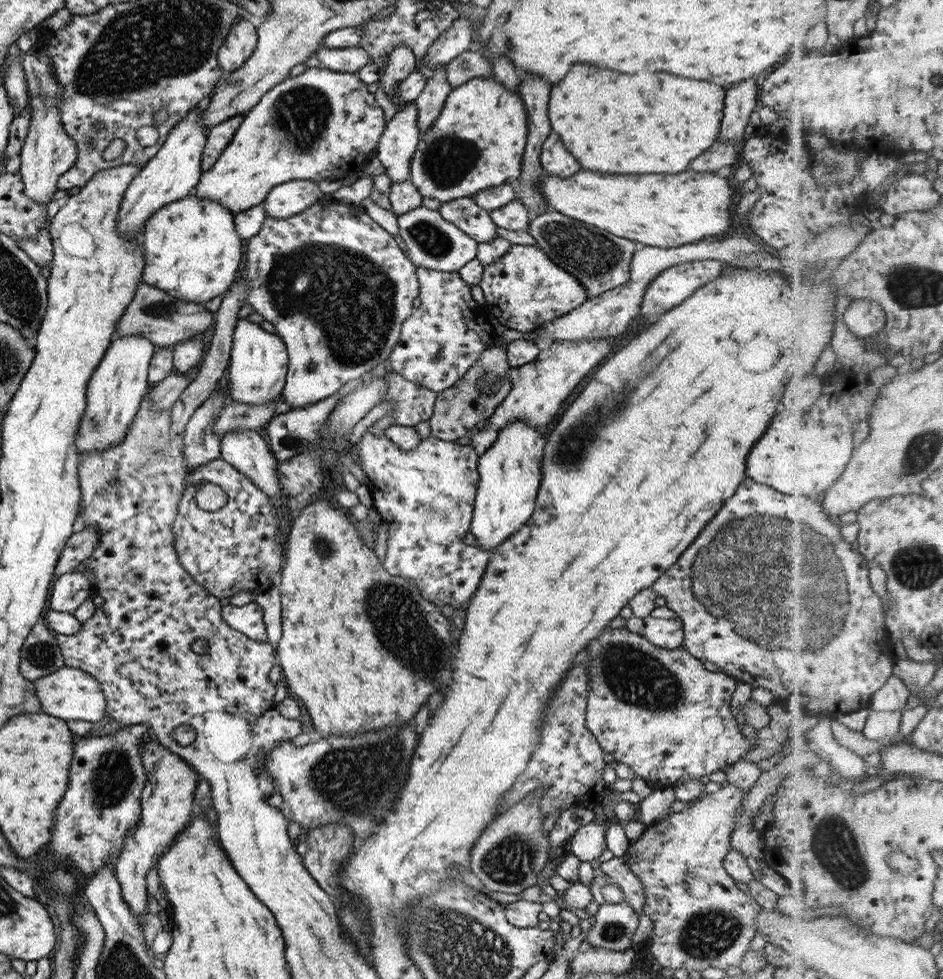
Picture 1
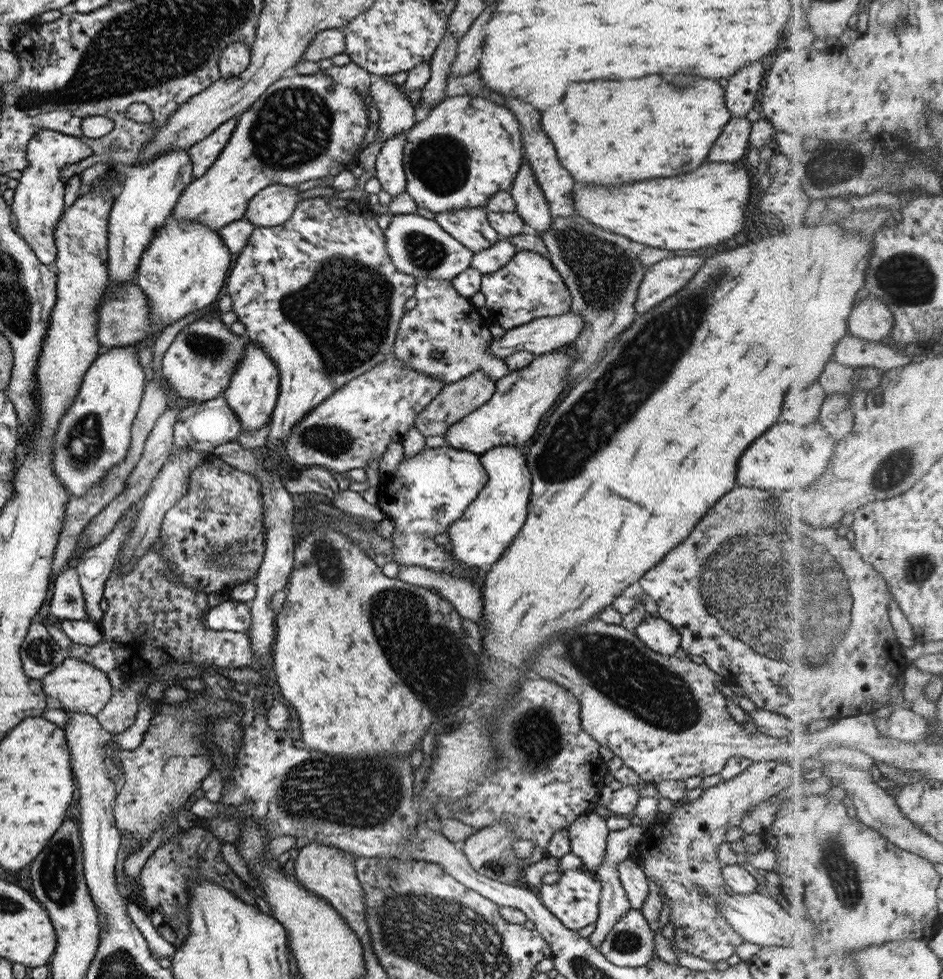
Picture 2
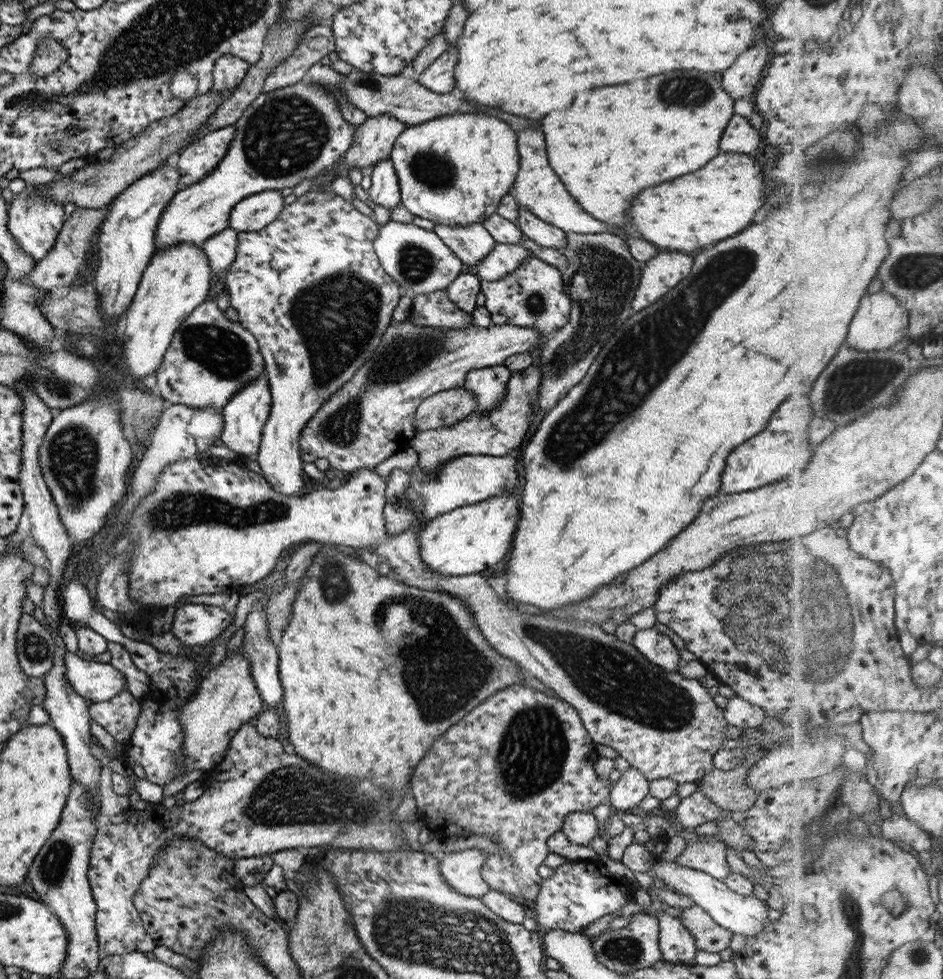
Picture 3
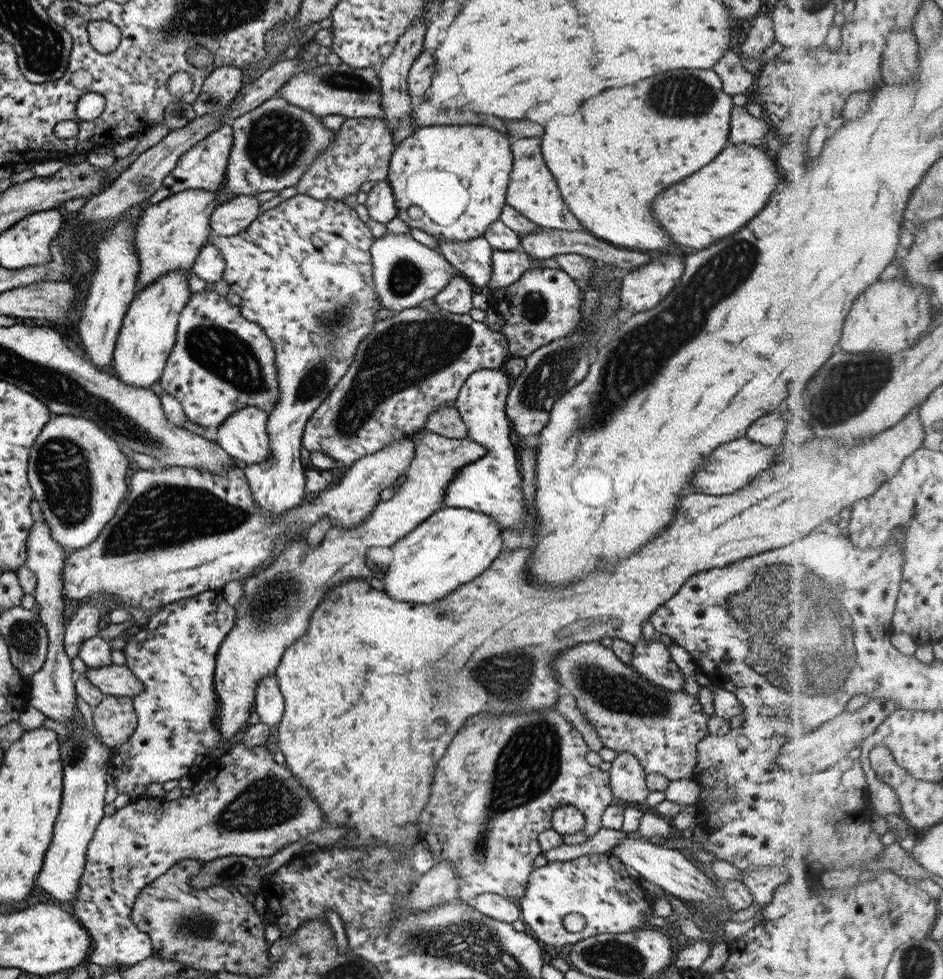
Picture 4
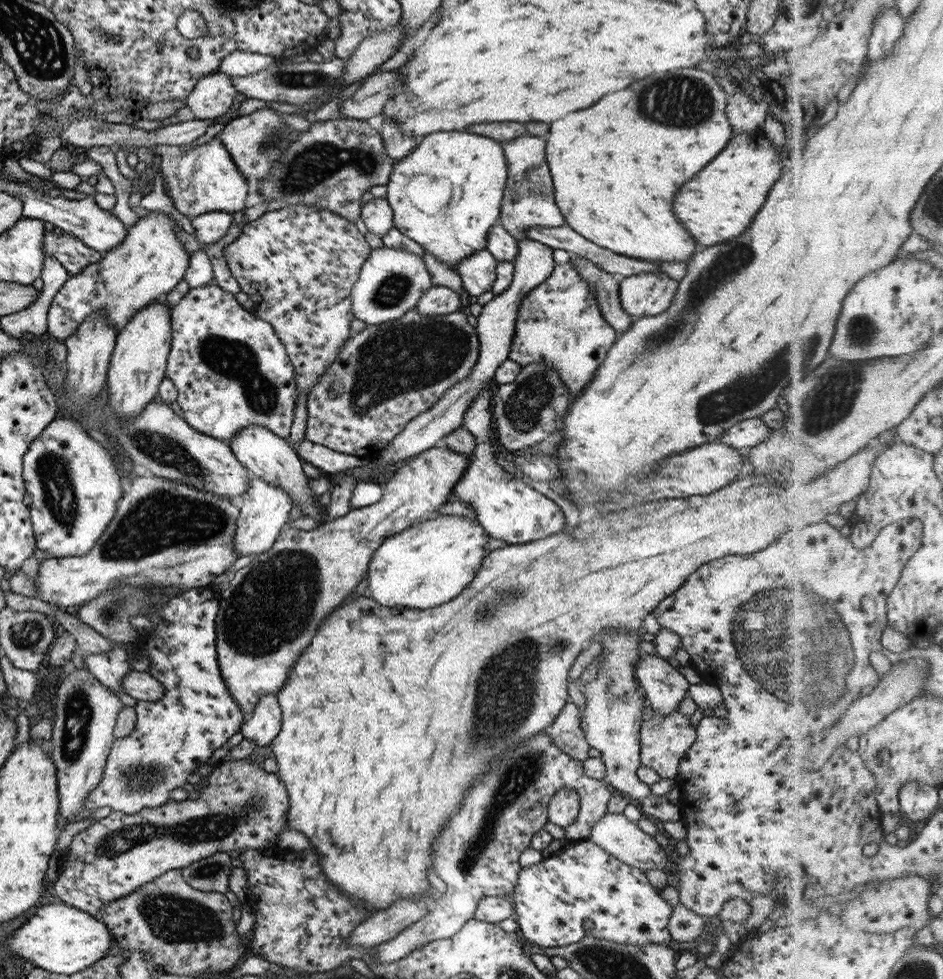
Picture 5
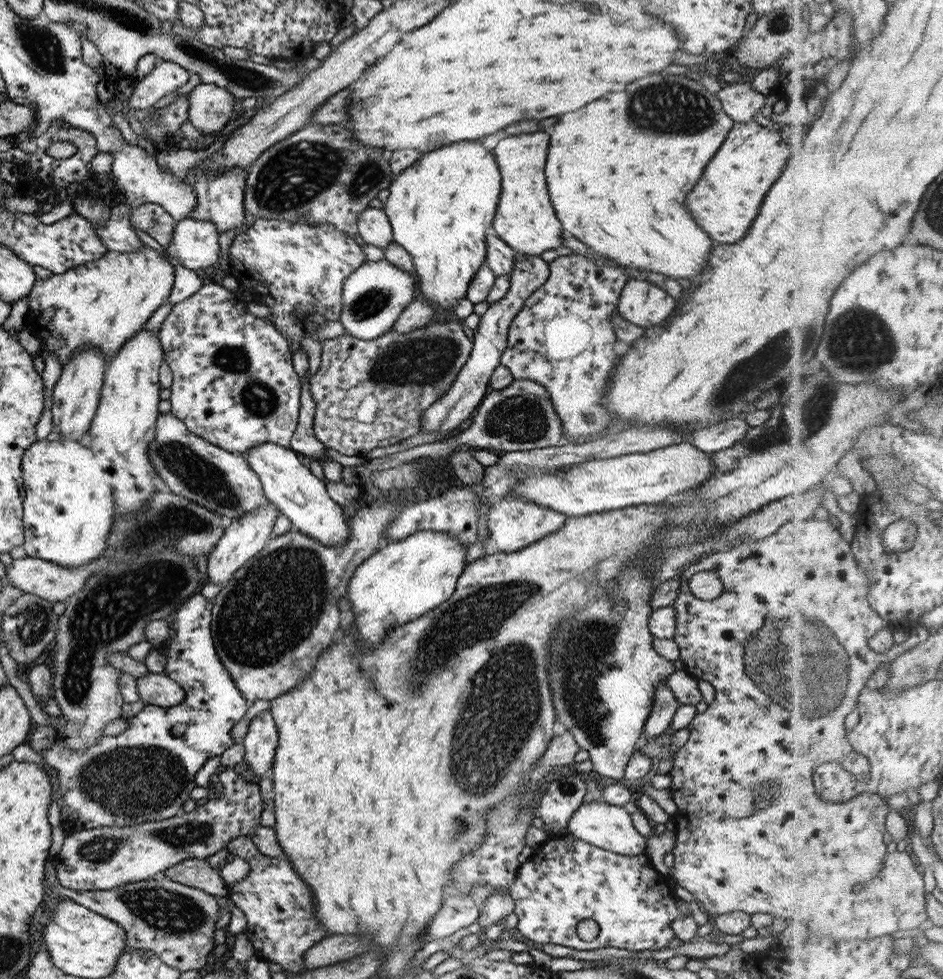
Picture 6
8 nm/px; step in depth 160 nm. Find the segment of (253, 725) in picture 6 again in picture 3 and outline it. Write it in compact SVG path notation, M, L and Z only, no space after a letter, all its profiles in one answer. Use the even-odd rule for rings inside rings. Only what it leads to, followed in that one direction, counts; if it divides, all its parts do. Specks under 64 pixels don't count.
M259 603L245 617L245 629L242 657L249 663L250 675L256 684L259 698L270 708L282 700L282 688L278 677L278 654L276 645L271 644L267 630L266 618Z

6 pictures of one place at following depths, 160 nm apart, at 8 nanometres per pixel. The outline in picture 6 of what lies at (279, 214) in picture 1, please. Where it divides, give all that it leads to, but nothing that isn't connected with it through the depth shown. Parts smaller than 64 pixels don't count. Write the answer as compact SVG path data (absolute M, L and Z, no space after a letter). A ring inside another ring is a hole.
M187 217L176 222L165 252L174 264L201 273L207 266L215 265L219 258L217 237L218 232L211 221Z

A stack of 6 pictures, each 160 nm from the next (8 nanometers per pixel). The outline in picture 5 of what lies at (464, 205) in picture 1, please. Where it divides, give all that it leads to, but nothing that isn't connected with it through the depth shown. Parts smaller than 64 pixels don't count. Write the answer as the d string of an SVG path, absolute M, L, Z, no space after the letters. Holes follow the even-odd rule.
M479 249L457 261L456 273L460 276L466 294L474 297L490 290L495 278L496 260L487 249Z

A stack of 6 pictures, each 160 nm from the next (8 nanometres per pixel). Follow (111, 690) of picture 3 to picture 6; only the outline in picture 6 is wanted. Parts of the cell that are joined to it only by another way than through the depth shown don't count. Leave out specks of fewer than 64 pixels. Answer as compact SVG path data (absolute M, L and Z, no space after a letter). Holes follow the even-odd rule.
M150 673L136 678L136 691L139 699L149 706L171 708L183 702L183 689L162 673Z

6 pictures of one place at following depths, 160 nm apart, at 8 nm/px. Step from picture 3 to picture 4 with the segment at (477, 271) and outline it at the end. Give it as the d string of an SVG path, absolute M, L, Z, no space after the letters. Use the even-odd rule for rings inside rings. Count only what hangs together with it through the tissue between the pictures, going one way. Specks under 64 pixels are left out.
M492 249L491 274L489 275L486 289L503 288L513 284L523 272L533 269L534 266L540 266L541 268L558 268L558 264L553 258L534 261L531 257L528 257L528 254L525 254L525 252L520 249L515 251Z

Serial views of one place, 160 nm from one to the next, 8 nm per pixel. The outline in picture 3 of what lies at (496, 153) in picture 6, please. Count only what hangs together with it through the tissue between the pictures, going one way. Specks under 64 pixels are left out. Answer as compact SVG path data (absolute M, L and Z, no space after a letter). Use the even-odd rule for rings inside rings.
M523 128L516 134L516 150L519 156L518 173L513 181L511 196L515 198L519 207L525 207L531 214L545 224L559 228L563 233L575 234L608 233L613 230L607 224L591 218L577 201L567 192L555 171L549 166L543 142L543 132L539 128Z

